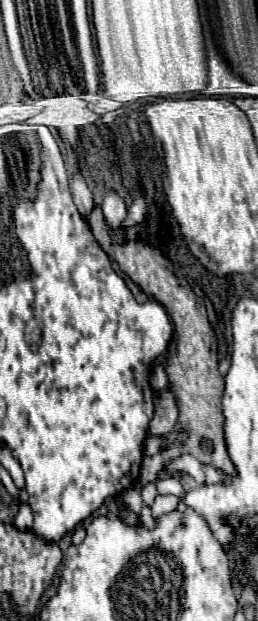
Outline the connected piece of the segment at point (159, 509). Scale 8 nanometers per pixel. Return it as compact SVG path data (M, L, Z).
M157 494L157 496L155 496L155 502L153 502L153 506L151 506L153 516L157 518L159 514L167 514L167 512L175 510L175 508L177 508L177 502L179 502L177 496L163 496L163 494Z

